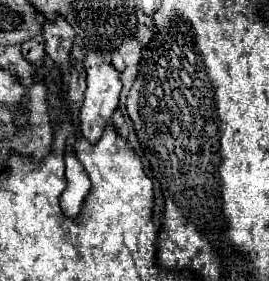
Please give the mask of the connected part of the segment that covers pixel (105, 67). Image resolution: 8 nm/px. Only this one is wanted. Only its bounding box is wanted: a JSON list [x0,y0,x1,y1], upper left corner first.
[79,50,121,144]

